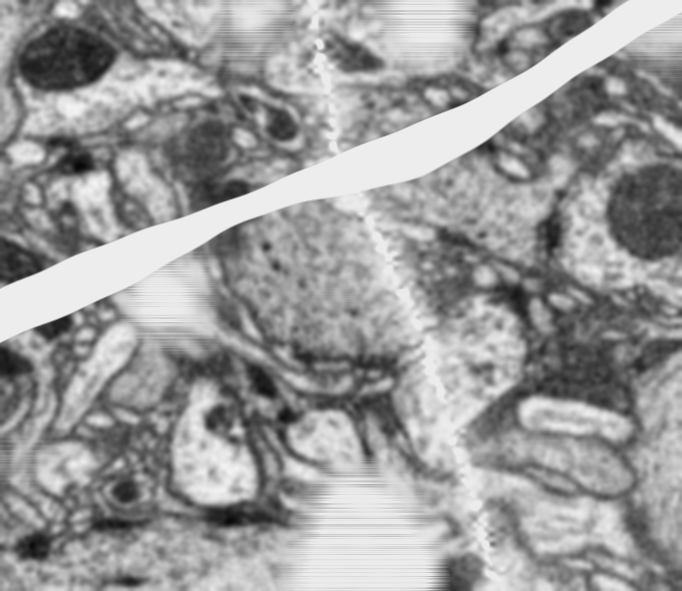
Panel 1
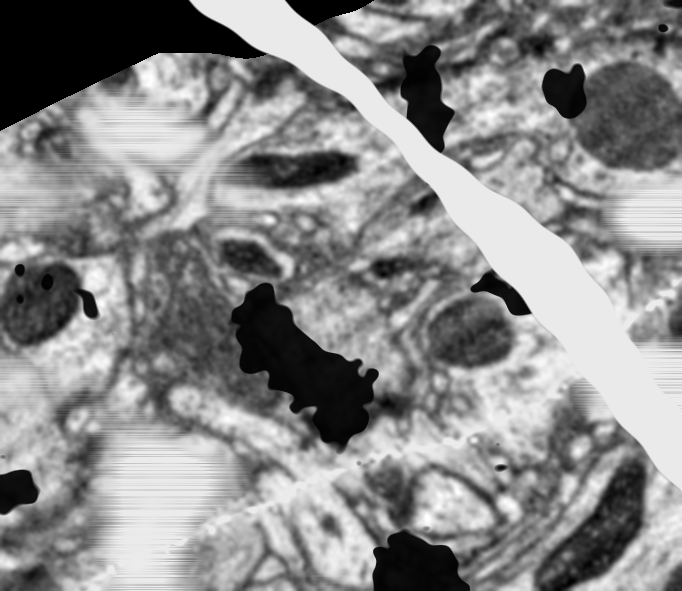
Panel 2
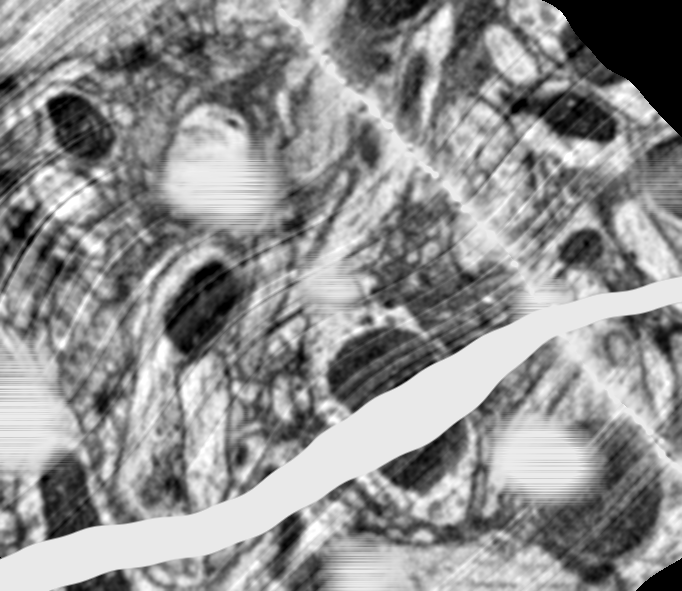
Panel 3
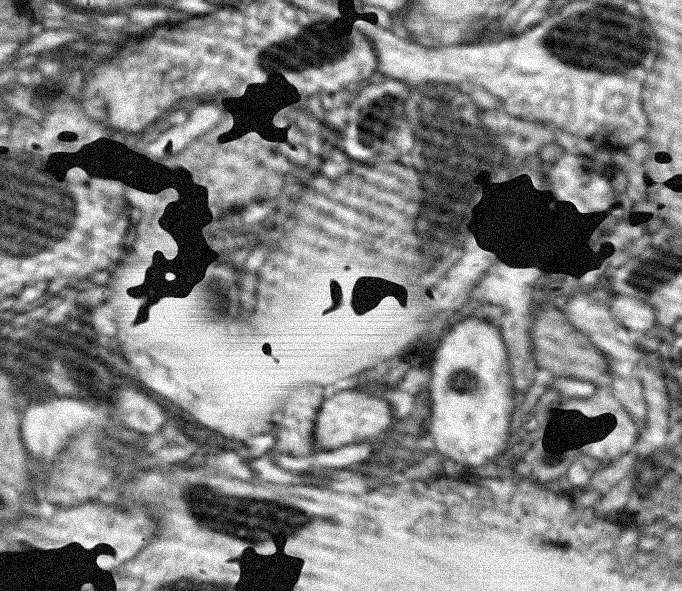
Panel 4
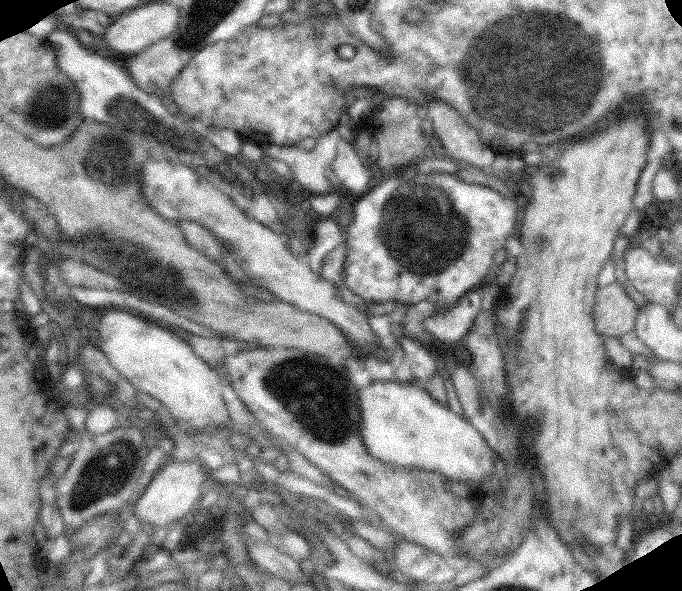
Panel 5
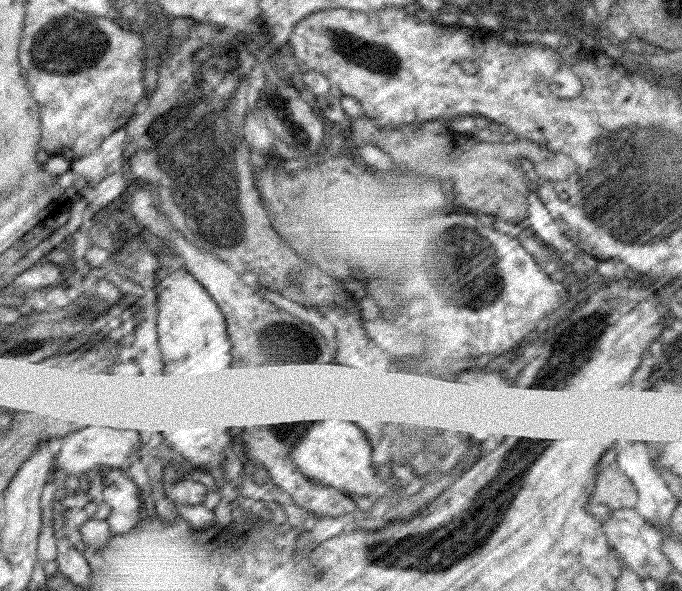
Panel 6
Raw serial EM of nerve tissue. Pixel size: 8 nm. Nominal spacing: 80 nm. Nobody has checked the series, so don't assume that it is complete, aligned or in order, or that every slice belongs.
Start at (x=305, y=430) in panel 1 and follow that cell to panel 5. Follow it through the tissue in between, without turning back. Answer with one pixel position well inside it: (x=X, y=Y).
(x=414, y=425)

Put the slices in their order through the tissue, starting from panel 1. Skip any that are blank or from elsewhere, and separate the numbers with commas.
1, 4, 2, 6, 5, 3

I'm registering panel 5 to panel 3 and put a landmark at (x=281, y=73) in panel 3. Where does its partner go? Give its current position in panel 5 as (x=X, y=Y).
(x=56, y=250)

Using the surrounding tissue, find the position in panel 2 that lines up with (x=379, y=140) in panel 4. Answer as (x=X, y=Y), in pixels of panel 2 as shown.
(x=251, y=270)

